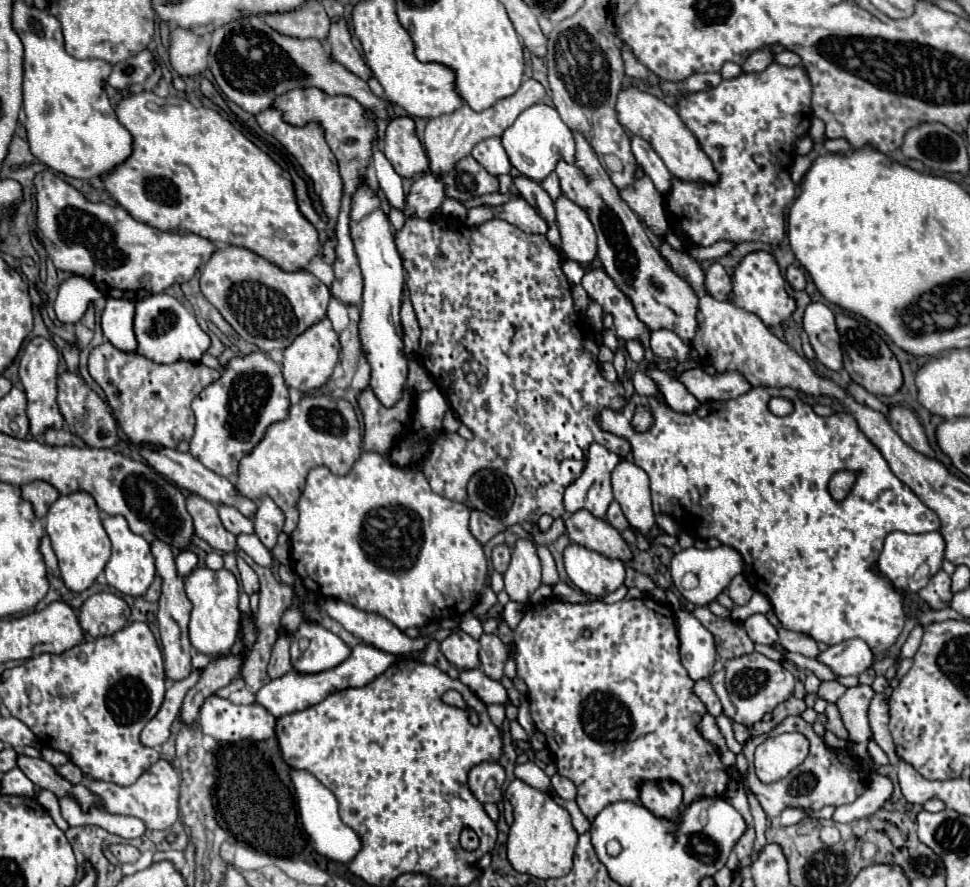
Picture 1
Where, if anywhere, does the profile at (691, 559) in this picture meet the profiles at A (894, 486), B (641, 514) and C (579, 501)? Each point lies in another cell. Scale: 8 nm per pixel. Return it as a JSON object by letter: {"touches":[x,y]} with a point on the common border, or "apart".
{"A":{"touches":[739,553]},"B":"apart","C":"apart"}

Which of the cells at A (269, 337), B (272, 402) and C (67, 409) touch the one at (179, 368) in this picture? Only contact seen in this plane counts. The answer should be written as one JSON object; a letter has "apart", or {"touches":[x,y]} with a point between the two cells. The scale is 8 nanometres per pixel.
{"A":"apart","B":{"touches":[193,400]},"C":{"touches":[112,413]}}

